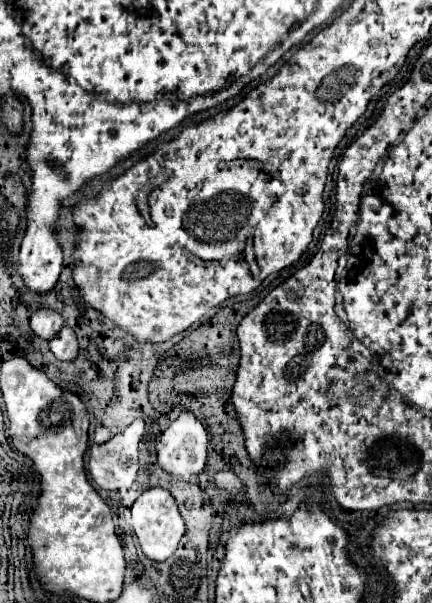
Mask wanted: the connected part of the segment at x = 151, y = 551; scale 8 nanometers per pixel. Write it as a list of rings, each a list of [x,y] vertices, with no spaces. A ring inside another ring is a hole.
[[[160,485],[146,489],[134,501],[134,505],[132,505],[132,527],[134,527],[134,533],[138,537],[140,549],[152,561],[168,559],[176,551],[178,541],[186,531],[184,519],[182,519],[180,511],[178,511],[178,501],[172,497],[172,493],[168,489],[164,489]]]

